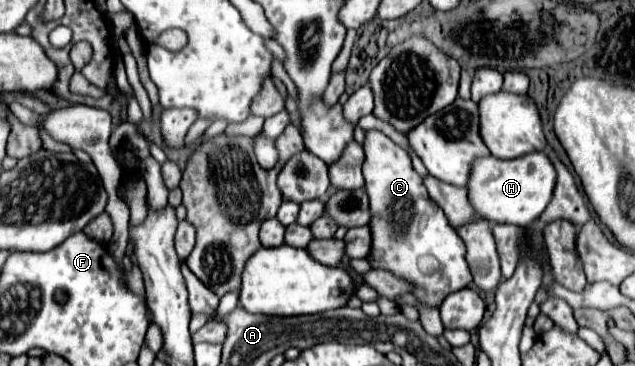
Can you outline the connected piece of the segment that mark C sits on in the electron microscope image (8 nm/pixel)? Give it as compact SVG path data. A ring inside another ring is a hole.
M369 130L365 136L365 190L371 202L373 248L369 262L373 268L389 270L415 284L415 296L427 306L439 306L447 294L467 288L471 272L465 262L465 244L449 226L443 210L429 198L421 176L413 170L405 150L385 134Z

